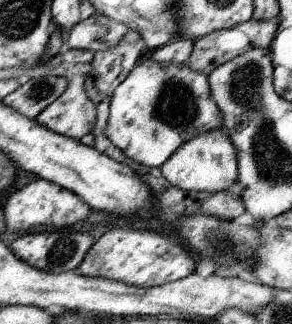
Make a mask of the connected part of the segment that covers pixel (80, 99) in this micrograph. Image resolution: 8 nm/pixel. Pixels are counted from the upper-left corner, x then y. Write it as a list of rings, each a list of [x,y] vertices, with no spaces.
[[[62,49],[56,57],[50,59],[52,63],[58,65],[54,69],[54,75],[66,77],[68,79],[68,87],[66,87],[64,95],[60,95],[54,103],[50,103],[46,109],[42,109],[38,113],[38,117],[34,119],[38,125],[42,125],[44,129],[50,129],[50,131],[54,131],[58,135],[76,139],[76,141],[80,141],[82,135],[92,133],[94,123],[96,123],[96,107],[94,107],[94,103],[88,99],[88,95],[84,91],[84,79],[92,69],[90,67],[92,59],[94,59],[94,51],[80,51],[80,49]]]

